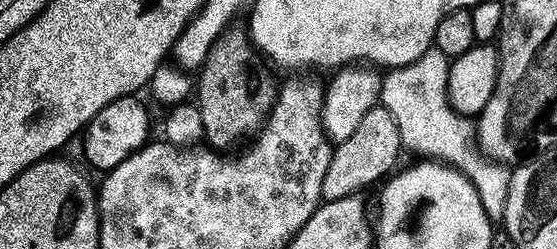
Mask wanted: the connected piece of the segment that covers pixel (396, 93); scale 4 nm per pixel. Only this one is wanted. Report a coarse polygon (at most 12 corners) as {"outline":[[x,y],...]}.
{"outline":[[434,48],[382,75],[404,151],[471,179],[502,219],[508,167],[484,158],[476,123],[449,104]]}

